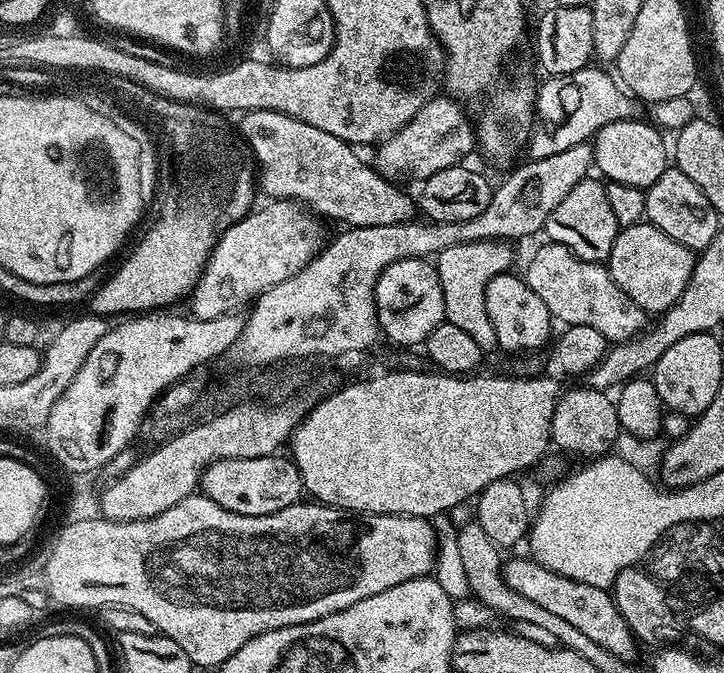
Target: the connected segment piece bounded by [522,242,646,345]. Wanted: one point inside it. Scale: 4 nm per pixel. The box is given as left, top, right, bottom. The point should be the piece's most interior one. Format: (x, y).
(575, 291)

